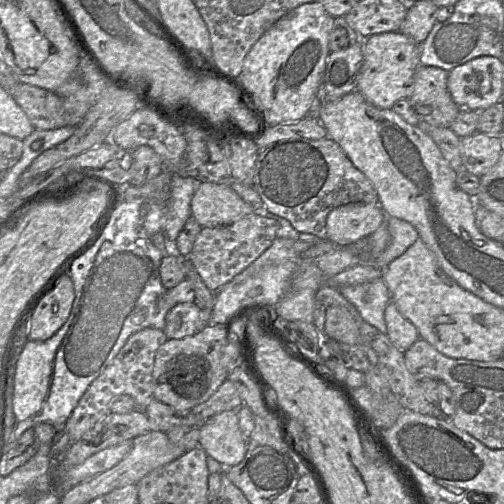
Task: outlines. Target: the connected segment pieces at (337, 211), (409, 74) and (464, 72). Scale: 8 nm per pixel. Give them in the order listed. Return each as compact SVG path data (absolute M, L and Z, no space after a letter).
M348 203L334 208L326 218L327 239L349 245L374 233L386 214L379 204Z
M386 32L363 38L363 64L356 91L371 105L391 109L396 101L409 99L420 66L420 45L401 32Z
M479 56L448 72L448 92L461 110L482 112L501 101L503 63L493 56Z

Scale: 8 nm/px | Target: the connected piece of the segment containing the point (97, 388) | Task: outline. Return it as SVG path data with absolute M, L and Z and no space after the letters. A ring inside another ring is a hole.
M147 327L132 334L109 366L89 385L64 424L64 430L74 444L110 412L110 403L121 394L134 398L136 408L144 410L153 397L152 371L156 352L168 340L162 329Z

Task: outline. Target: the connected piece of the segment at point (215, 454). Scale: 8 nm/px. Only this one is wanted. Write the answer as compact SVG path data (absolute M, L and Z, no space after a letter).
M237 410L220 412L200 427L199 447L222 466L239 464L245 457L247 444L239 427Z

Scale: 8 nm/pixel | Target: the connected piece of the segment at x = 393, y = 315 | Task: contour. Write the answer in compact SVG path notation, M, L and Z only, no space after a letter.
M390 301L384 312L387 335L392 344L404 352L418 340L418 329L407 320L398 310L393 301Z

